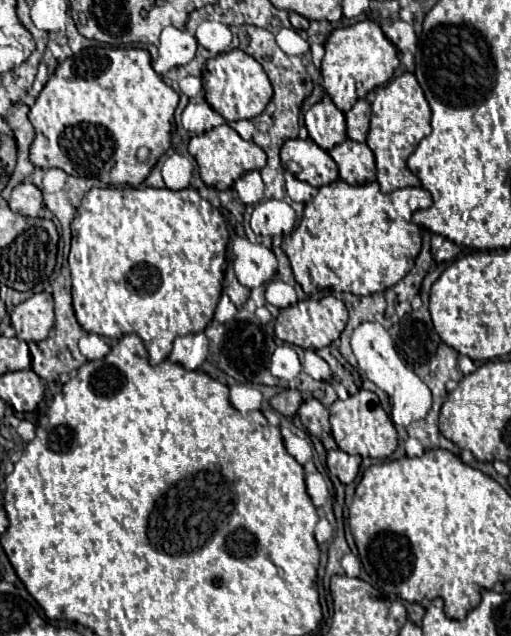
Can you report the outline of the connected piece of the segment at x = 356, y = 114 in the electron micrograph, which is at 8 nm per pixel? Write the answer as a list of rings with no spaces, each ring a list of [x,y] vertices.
[[[360,99],[348,113],[346,113],[346,127],[348,137],[352,141],[364,143],[370,127],[370,103],[366,99]]]

